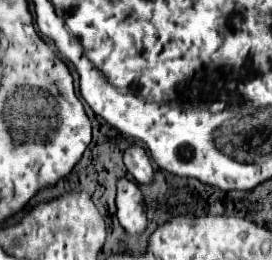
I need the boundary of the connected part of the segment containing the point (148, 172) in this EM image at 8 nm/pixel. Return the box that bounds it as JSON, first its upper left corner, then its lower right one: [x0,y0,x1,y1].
[124,146,154,184]

